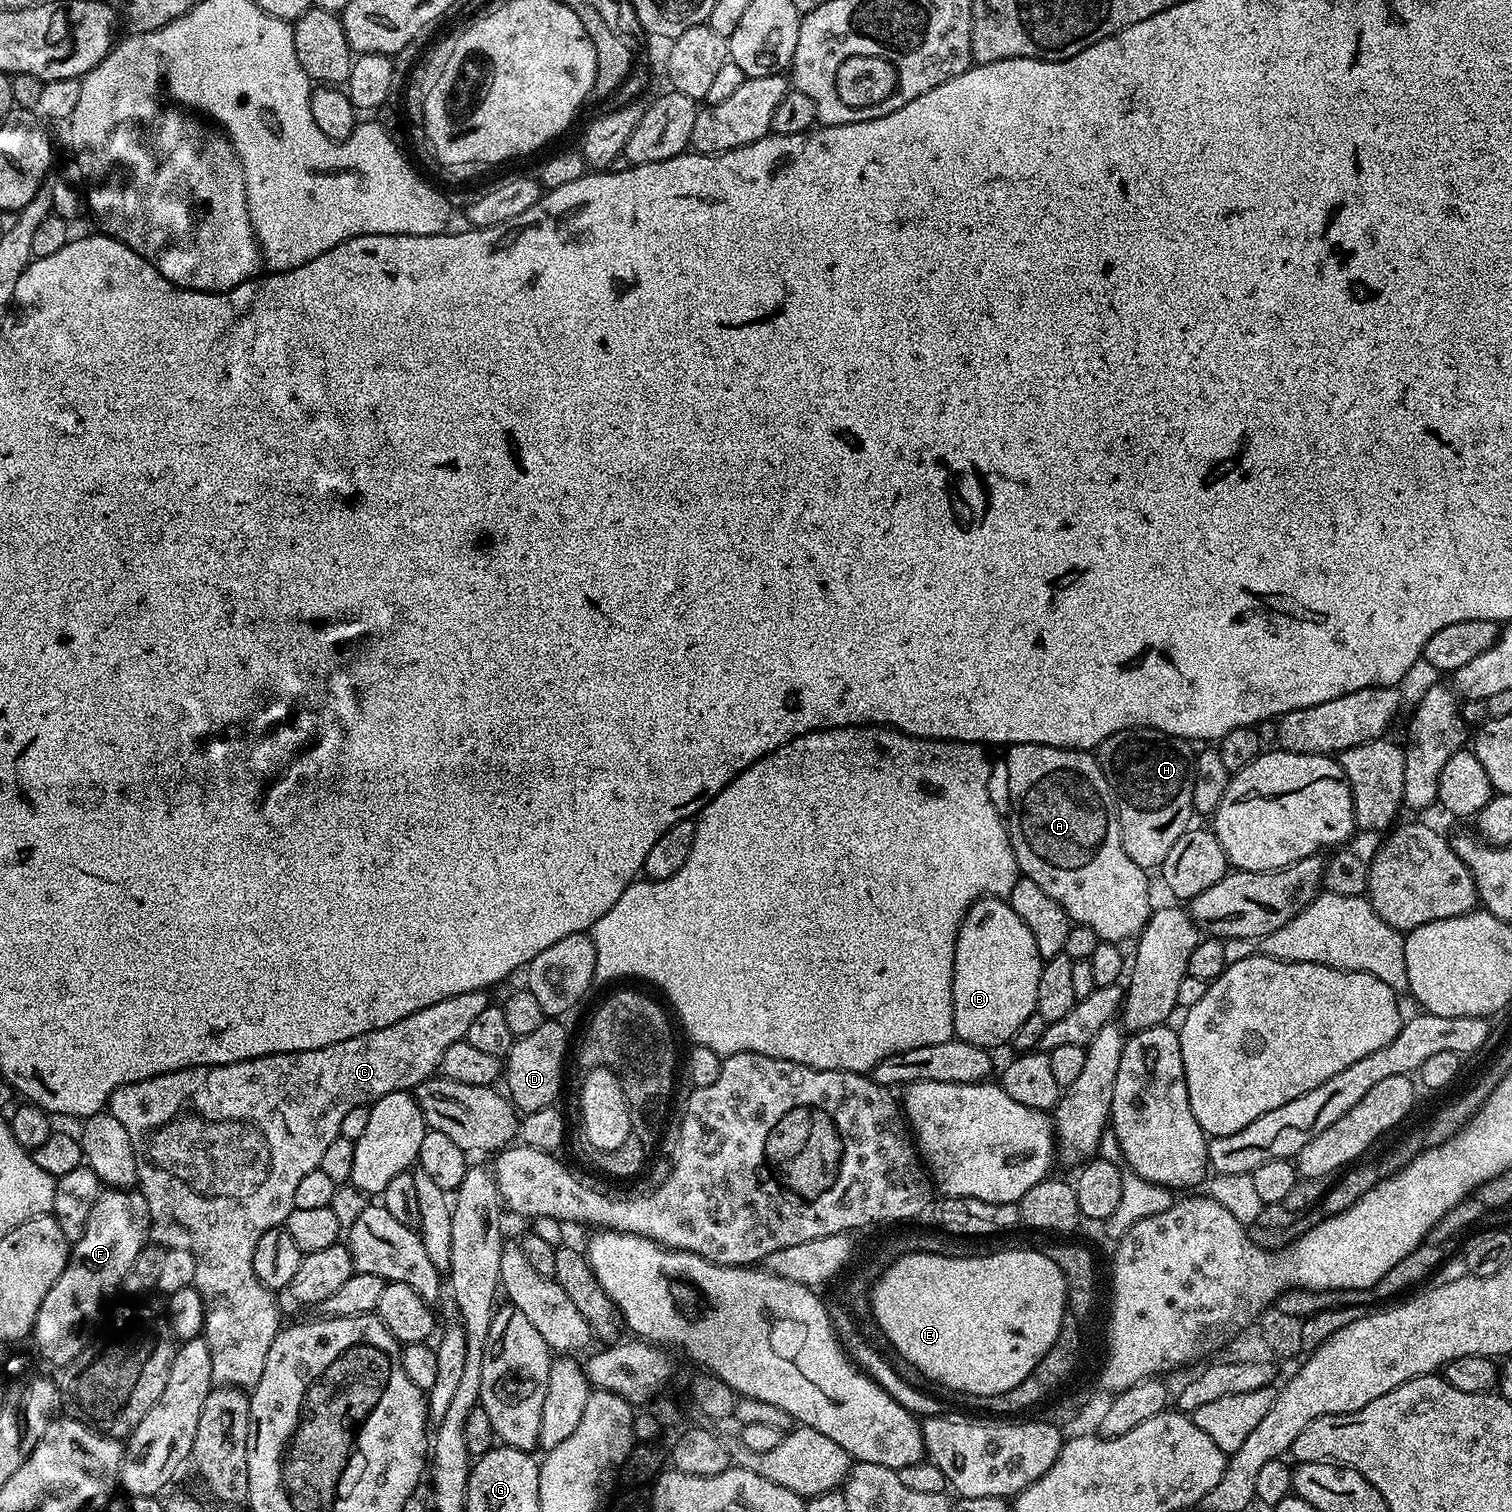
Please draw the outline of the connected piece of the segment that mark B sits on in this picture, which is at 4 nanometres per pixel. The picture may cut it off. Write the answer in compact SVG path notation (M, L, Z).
M985 896L982 900L975 900L964 915L954 946L952 1031L955 1039L989 1050L996 1050L999 1044L1007 1045L1020 1022L1036 1011L1038 974L1042 974L1042 958L1038 954L1038 946L1034 946L1034 934L1030 934L1026 924L1018 918L1018 914L1014 914L1007 899Z

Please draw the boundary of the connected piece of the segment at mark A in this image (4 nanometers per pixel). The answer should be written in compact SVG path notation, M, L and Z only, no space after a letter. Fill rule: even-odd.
M1013 744L1007 749L1008 752L1008 812L1006 808L1006 827L1008 830L1008 841L1012 843L1016 865L1019 866L1023 879L1035 882L1050 898L1054 898L1062 906L1062 910L1072 924L1090 926L1094 934L1098 934L1104 942L1125 942L1139 937L1140 931L1144 929L1144 923L1154 911L1152 896L1148 893L1149 873L1139 868L1126 854L1120 837L1120 823L1116 817L1116 800L1112 796L1110 786L1102 774L1099 762L1095 755L1084 750L1073 750L1071 748L1051 748L1041 744Z

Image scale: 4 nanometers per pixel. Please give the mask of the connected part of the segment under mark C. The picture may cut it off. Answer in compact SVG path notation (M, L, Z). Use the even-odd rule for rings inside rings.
M487 991L458 994L454 998L434 1002L434 1006L426 1006L422 1010L402 1018L402 1022L394 1022L394 1026L382 1026L382 1030L370 1030L366 1034L346 1038L346 1042L334 1042L334 1046L322 1046L318 1050L306 1050L305 1052L283 1052L233 1064L207 1064L197 1068L180 1068L176 1072L158 1074L154 1078L146 1078L142 1082L134 1082L114 1090L106 1108L114 1118L118 1118L122 1122L127 1133L130 1134L130 1141L133 1143L136 1155L138 1190L146 1198L148 1207L151 1239L165 1250L169 1248L190 1250L190 1254L194 1254L196 1259L194 1286L202 1294L204 1303L202 1338L210 1346L213 1385L251 1390L256 1387L258 1378L262 1378L262 1370L266 1367L266 1354L270 1354L270 1346L276 1335L280 1333L282 1321L280 1321L280 1308L276 1305L277 1293L262 1282L258 1282L258 1278L254 1274L254 1249L258 1247L258 1238L262 1238L262 1234L266 1234L266 1230L281 1227L287 1221L294 1208L294 1193L296 1193L298 1181L306 1174L310 1174L310 1170L320 1167L322 1154L326 1154L330 1142L334 1142L341 1136L342 1118L346 1118L346 1114L350 1114L350 1110L371 1105L372 1101L391 1092L415 1090L419 1084L423 1084L425 1080L429 1079L439 1069L442 1054L446 1054L446 1049L454 1046L454 1042L465 1039L474 1018L478 1018L478 1014L482 1014L482 1010L490 1007L488 996Z

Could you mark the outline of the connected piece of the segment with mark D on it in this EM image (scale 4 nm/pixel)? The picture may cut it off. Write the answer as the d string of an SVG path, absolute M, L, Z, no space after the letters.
M545 1018L538 1030L525 1036L517 1036L513 1039L512 1048L508 1051L502 1064L502 1080L508 1083L506 1095L521 1113L527 1114L534 1110L553 1107L560 1096L560 1087L564 1084L564 1059L568 1056L568 1032L560 1025L556 1018Z

